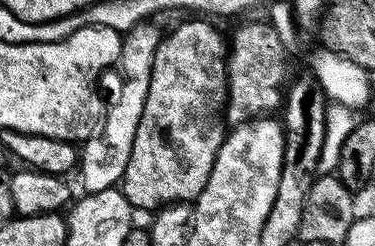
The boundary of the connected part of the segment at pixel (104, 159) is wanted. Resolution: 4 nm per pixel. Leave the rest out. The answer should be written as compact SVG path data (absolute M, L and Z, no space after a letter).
M141 21L121 40L118 69L121 69L125 78L120 85L120 100L109 111L107 108L106 118L99 124L98 130L83 140L78 151L80 183L85 187L83 190L87 194L93 195L116 187L123 180L133 149L134 133L137 131L142 109L145 108L146 93L149 92L154 53L161 38L162 31L159 31L152 21Z

